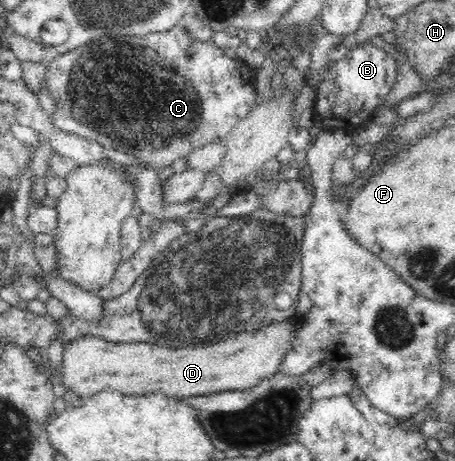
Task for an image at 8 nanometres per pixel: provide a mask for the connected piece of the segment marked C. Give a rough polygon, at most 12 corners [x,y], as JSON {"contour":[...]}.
{"contour":[[180,22],[45,65],[56,129],[166,168],[256,105]]}

